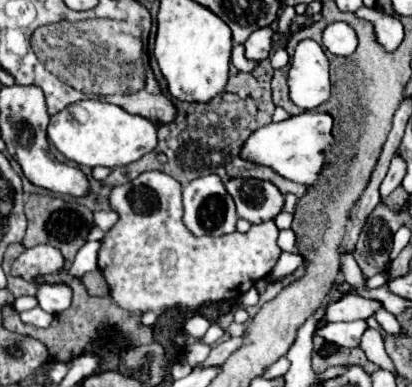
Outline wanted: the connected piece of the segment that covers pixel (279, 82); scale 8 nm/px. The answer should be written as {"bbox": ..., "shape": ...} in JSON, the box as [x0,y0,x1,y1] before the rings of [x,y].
{"bbox":[271,68,299,116],"shape":[[[281,68],[281,70],[275,70],[275,76],[271,80],[271,98],[273,98],[273,104],[275,106],[281,106],[289,112],[289,116],[295,116],[299,114],[299,108],[295,108],[289,100],[289,92],[287,92],[287,72],[289,68]]]}

